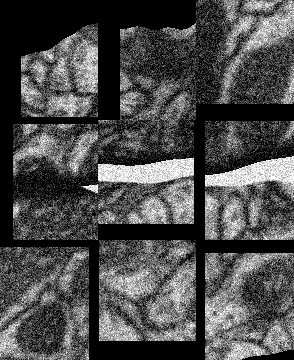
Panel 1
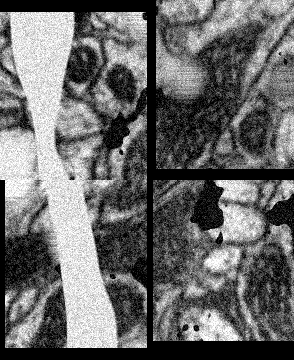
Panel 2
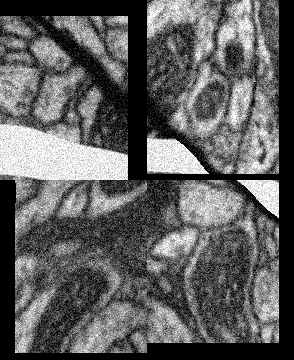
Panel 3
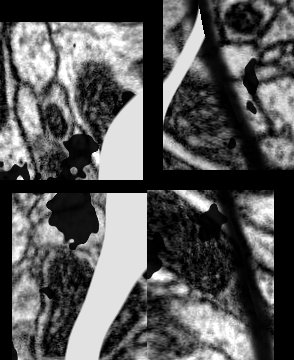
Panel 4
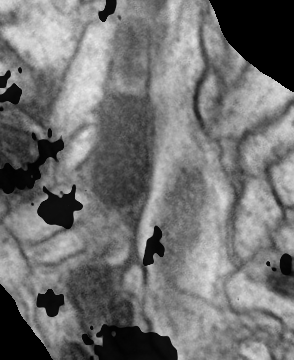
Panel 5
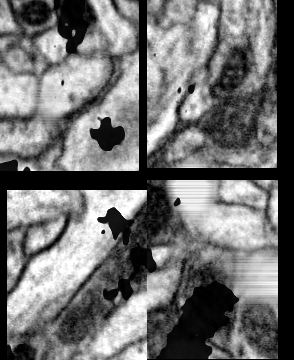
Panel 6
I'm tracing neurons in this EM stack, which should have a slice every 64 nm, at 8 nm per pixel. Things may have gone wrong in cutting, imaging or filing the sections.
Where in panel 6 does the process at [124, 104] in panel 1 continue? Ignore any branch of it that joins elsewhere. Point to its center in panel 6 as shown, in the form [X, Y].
[68, 86]

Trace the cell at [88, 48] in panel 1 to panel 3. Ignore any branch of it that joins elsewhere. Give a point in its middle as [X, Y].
[6, 87]

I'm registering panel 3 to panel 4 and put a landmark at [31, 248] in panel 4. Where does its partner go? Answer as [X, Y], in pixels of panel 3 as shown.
[269, 228]

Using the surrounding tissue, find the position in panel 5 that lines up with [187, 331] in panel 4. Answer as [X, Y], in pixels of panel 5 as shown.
[64, 81]

